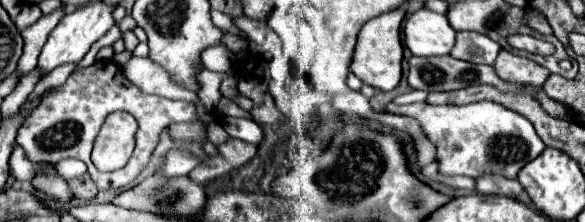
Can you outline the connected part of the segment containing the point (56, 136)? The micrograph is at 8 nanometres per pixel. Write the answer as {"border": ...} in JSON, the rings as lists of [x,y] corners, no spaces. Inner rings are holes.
{"border":[[[95,62],[93,66],[71,74],[61,88],[57,88],[53,94],[45,96],[45,100],[31,112],[31,116],[17,130],[17,144],[25,150],[27,160],[33,162],[33,164],[57,164],[61,158],[79,158],[89,166],[91,172],[97,172],[97,188],[99,190],[109,190],[109,188],[121,190],[121,188],[129,186],[129,182],[133,178],[137,178],[139,172],[145,168],[145,164],[149,160],[149,154],[151,154],[151,150],[155,150],[155,146],[159,142],[159,134],[165,128],[169,128],[171,124],[177,124],[177,122],[193,122],[193,120],[197,120],[197,106],[193,102],[169,100],[169,98],[163,98],[163,96],[143,94],[143,92],[139,92],[139,88],[135,88],[135,84],[131,84],[123,76],[123,70],[117,64],[113,64],[113,62]],[[115,110],[125,110],[125,112],[131,112],[135,118],[139,118],[139,138],[137,138],[135,152],[133,152],[133,156],[131,156],[131,160],[125,168],[115,170],[115,172],[101,172],[91,162],[91,146],[93,146],[95,136],[99,134],[99,128],[101,128],[105,116],[109,112],[115,112]]]}

